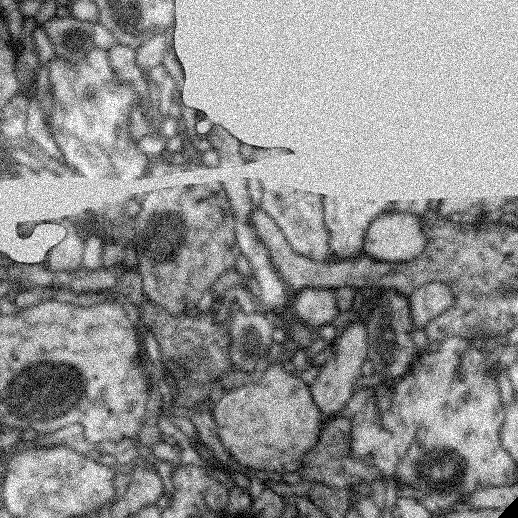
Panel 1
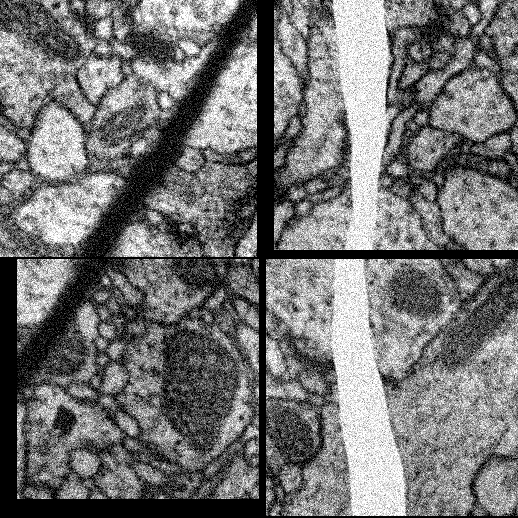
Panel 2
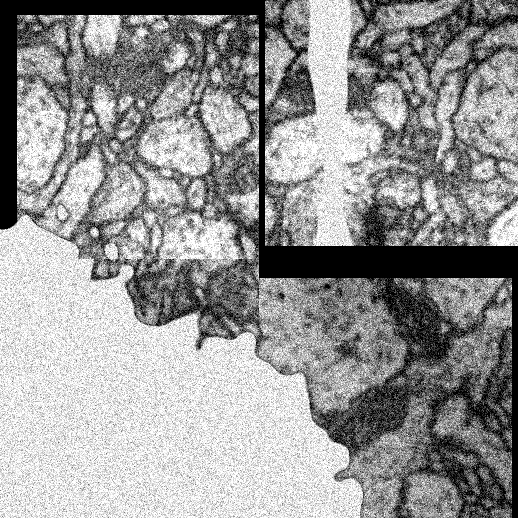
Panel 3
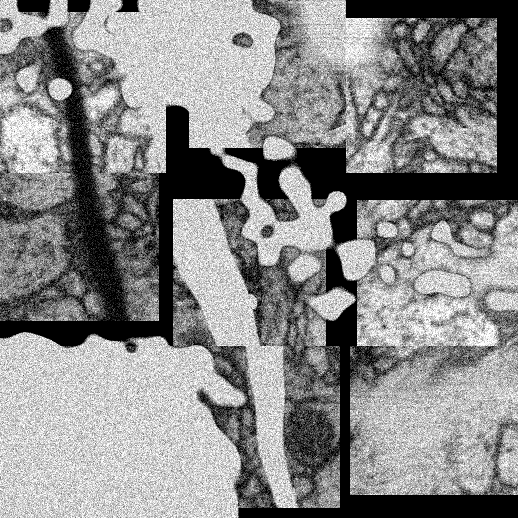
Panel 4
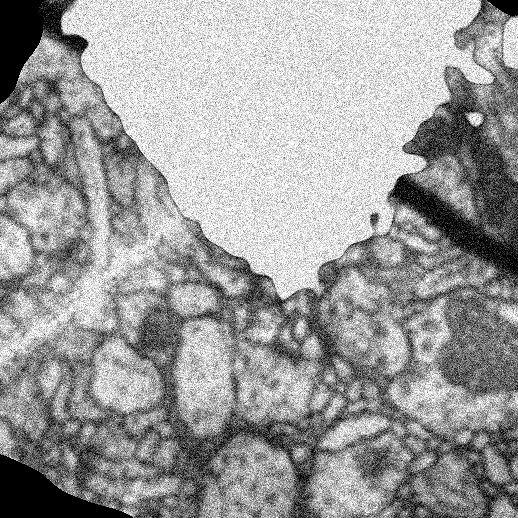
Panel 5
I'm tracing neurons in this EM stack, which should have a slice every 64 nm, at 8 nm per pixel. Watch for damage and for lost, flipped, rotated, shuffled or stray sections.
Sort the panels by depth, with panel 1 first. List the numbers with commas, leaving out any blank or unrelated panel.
1, 2, 4, 5, 3

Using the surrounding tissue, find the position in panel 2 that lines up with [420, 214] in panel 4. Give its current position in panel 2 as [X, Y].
[343, 175]

